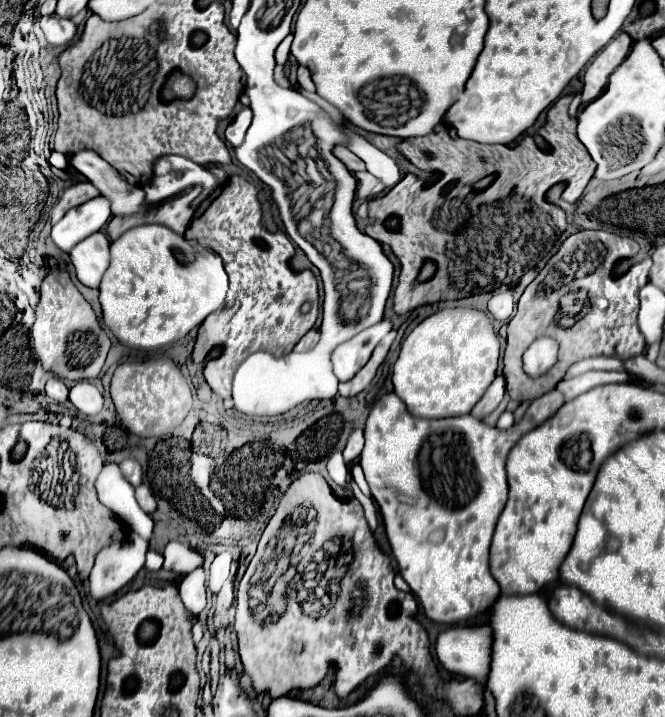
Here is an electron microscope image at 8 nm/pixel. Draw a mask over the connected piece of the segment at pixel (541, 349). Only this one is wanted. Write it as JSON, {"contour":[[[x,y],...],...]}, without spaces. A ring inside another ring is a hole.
{"contour":[[[538,338],[524,352],[524,372],[532,378],[548,372],[558,356],[558,342],[554,338]]]}

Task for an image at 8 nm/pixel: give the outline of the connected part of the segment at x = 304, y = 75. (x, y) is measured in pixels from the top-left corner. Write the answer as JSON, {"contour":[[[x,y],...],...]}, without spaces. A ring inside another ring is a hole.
{"contour":[[[304,66],[298,68],[298,84],[300,84],[304,90],[308,90],[308,92],[316,92],[316,86],[314,86],[314,82],[312,82],[312,78],[310,78],[310,72],[308,72],[308,68],[304,68]]]}

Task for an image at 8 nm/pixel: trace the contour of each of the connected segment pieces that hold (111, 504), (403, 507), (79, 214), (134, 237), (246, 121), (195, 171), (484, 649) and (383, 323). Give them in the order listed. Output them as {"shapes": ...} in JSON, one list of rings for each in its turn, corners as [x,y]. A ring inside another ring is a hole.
{"shapes":[[[[110,462],[104,464],[98,480],[96,480],[98,500],[110,508],[116,516],[120,516],[138,536],[150,540],[152,536],[152,518],[138,506],[134,498],[134,486],[124,480],[120,466]]],[[[552,390],[536,398],[522,420],[508,430],[492,428],[470,414],[442,420],[414,418],[394,392],[384,394],[374,404],[364,428],[365,443],[360,454],[360,466],[372,490],[372,498],[380,506],[398,570],[430,620],[438,624],[466,622],[468,618],[486,612],[500,596],[500,586],[490,574],[488,560],[494,526],[508,500],[506,458],[512,446],[526,432],[546,422],[562,404],[564,396],[558,390]],[[398,496],[414,498],[416,504],[404,504]]],[[[96,196],[64,214],[64,218],[52,226],[54,244],[70,252],[80,240],[98,232],[110,218],[110,200],[104,196]]],[[[166,226],[130,228],[110,244],[110,254],[110,266],[100,282],[102,320],[128,348],[158,350],[174,344],[224,304],[228,274],[222,258]]],[[[242,108],[242,112],[232,120],[232,124],[226,128],[226,140],[232,146],[238,146],[244,140],[244,134],[248,130],[252,122],[252,110],[250,108]]],[[[160,156],[154,164],[154,176],[144,186],[144,192],[150,204],[160,204],[196,184],[202,184],[204,192],[210,192],[216,186],[216,178],[204,166],[182,156]]],[[[490,624],[482,626],[450,626],[444,632],[440,632],[436,640],[436,656],[440,664],[458,676],[464,678],[474,678],[480,688],[486,686],[488,672],[490,672],[490,662],[492,662],[492,628]]],[[[384,318],[376,326],[370,326],[368,330],[362,330],[354,338],[350,338],[348,342],[336,346],[336,350],[332,352],[332,366],[334,366],[336,378],[340,382],[350,380],[370,360],[376,344],[390,330],[392,330],[392,322]]]]}

